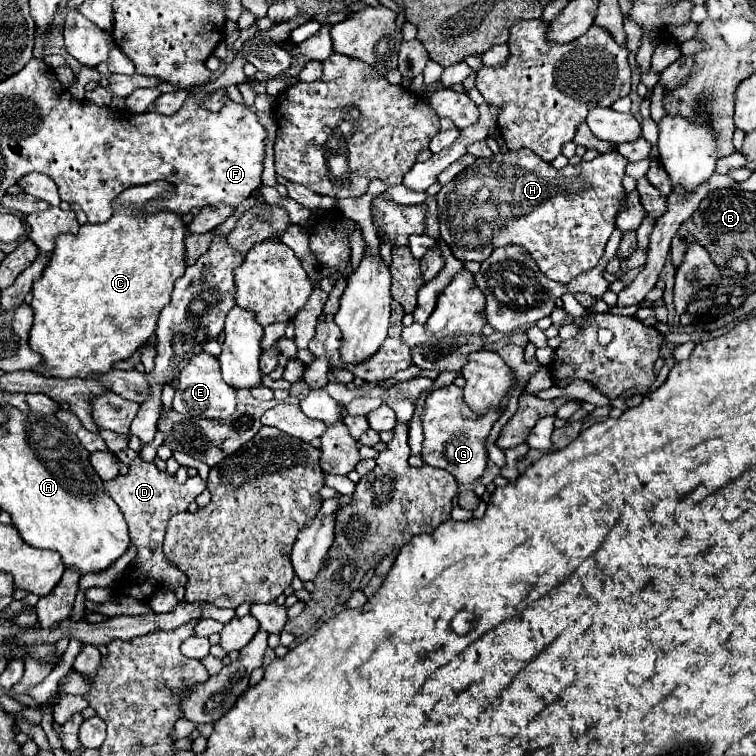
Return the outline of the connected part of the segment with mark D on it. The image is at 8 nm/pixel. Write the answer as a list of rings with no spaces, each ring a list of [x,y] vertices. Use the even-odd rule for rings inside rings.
[[[135,457],[129,463],[129,473],[127,475],[119,475],[119,477],[107,481],[103,487],[105,487],[107,495],[111,495],[111,499],[123,511],[127,527],[129,527],[131,545],[137,547],[137,555],[135,555],[135,559],[129,565],[129,569],[133,569],[129,573],[136,580],[127,583],[126,581],[120,581],[118,594],[143,601],[149,599],[150,596],[152,597],[154,592],[175,591],[179,585],[185,587],[185,583],[187,583],[185,573],[165,559],[161,543],[163,543],[167,521],[171,519],[171,515],[175,515],[179,511],[187,511],[189,503],[199,493],[203,493],[207,483],[199,475],[189,477],[185,483],[177,483],[171,473],[159,471],[153,461],[143,461],[141,457]],[[146,583],[151,583],[149,584],[149,589],[146,589],[146,586],[148,586]]]

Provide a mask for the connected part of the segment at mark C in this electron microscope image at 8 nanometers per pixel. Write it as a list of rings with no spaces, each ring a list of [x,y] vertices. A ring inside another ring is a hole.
[[[155,181],[151,185],[135,185],[127,191],[123,191],[119,195],[119,199],[115,199],[113,203],[113,217],[105,223],[99,225],[91,225],[85,223],[77,235],[61,235],[57,239],[57,247],[41,275],[41,279],[37,279],[33,283],[33,301],[31,301],[31,309],[35,315],[35,323],[31,329],[31,339],[29,345],[33,351],[37,351],[45,363],[41,365],[41,375],[45,377],[61,377],[61,379],[69,379],[69,377],[89,377],[91,373],[107,373],[115,361],[123,361],[127,357],[131,357],[135,351],[139,351],[143,347],[143,343],[155,333],[157,327],[157,319],[159,319],[159,311],[169,303],[171,299],[171,291],[173,291],[173,283],[175,279],[179,279],[185,271],[185,235],[187,235],[187,225],[181,221],[179,215],[171,213],[171,211],[159,211],[159,213],[145,213],[141,207],[145,207],[151,199],[157,199],[161,193],[171,191],[171,183],[163,183],[163,181]]]

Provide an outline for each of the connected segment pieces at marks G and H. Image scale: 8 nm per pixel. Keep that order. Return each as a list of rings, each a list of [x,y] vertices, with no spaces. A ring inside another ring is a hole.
[[[447,385],[443,389],[433,391],[427,397],[427,407],[423,411],[423,429],[425,429],[425,441],[421,451],[423,463],[449,471],[457,479],[457,483],[465,485],[475,483],[487,467],[485,441],[493,423],[501,417],[501,413],[503,411],[499,405],[491,407],[491,411],[485,411],[483,415],[475,415],[463,399],[463,389],[459,389],[457,385]]]
[[[527,149],[477,159],[437,193],[441,239],[451,243],[451,251],[459,261],[485,261],[497,247],[521,245],[549,279],[569,283],[579,273],[597,267],[605,253],[607,239],[615,229],[615,215],[625,195],[621,185],[625,165],[627,159],[617,151],[601,153],[589,163],[581,161],[565,169],[555,169]]]

